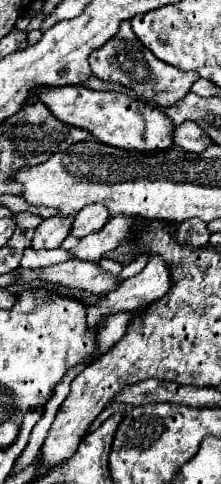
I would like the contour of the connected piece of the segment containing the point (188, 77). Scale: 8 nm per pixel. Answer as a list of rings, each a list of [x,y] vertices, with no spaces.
[[[121,22],[119,32],[105,42],[101,48],[93,50],[89,54],[89,64],[95,76],[99,76],[105,82],[121,82],[127,88],[137,90],[137,94],[141,94],[147,102],[155,102],[159,108],[167,108],[173,106],[181,96],[185,96],[191,88],[191,84],[199,78],[197,72],[183,72],[177,70],[175,66],[155,58],[153,52],[149,52],[133,34],[129,22]]]

